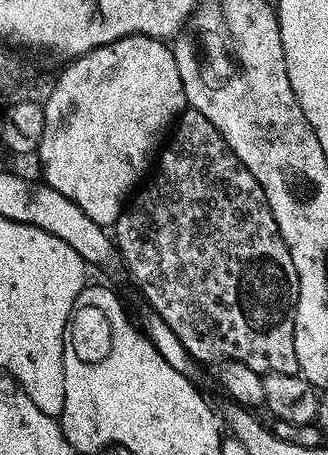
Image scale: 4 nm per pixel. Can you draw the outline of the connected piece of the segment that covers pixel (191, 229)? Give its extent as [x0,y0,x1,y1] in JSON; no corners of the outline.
[111,107,299,375]

